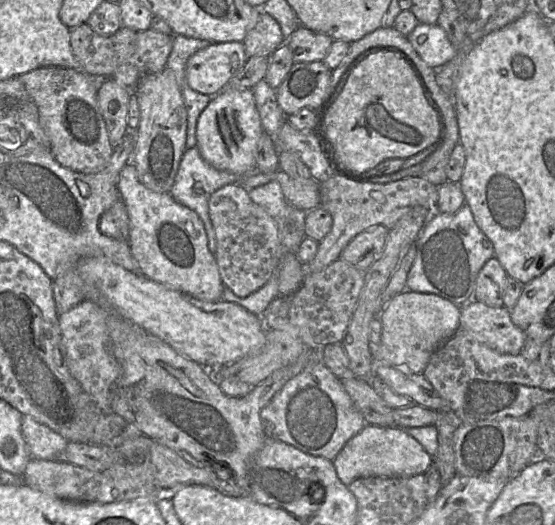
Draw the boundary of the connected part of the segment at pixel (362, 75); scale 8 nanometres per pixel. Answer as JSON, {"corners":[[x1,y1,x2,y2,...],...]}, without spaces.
{"corners":[[383,51,371,54,368,56,361,64,354,70,347,82,344,81,341,83,339,88,335,88,332,92,329,101,332,99,333,94,337,93,335,101,331,105,330,109,327,112,325,118,325,130,327,134,328,141,333,150,335,159,337,163,349,170,352,171,364,171,372,168,373,166,379,164,380,162,388,159,400,161,400,159,407,159,411,156,416,156,416,154,423,149,431,146,433,144,438,144,439,131,440,131,440,112,438,108,434,108,430,105,425,92,425,87,421,84,420,76,418,75,415,67,408,64,403,60,398,54,390,51]]}

